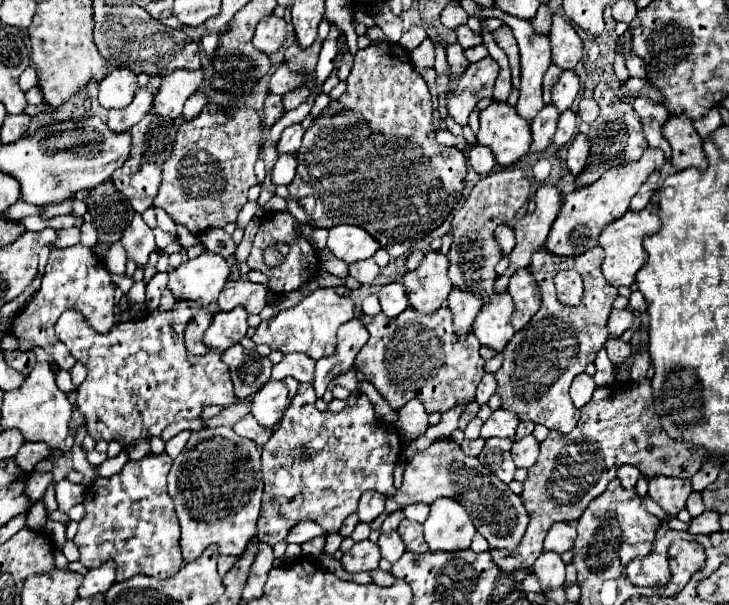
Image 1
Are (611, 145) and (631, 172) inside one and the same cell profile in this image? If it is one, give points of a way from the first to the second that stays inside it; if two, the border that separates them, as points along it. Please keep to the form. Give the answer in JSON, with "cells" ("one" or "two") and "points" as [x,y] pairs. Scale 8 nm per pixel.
{"cells":"two","points":[[578,188],[581,189],[582,187],[592,185],[606,171],[621,167],[624,161],[638,162],[649,146]]}

